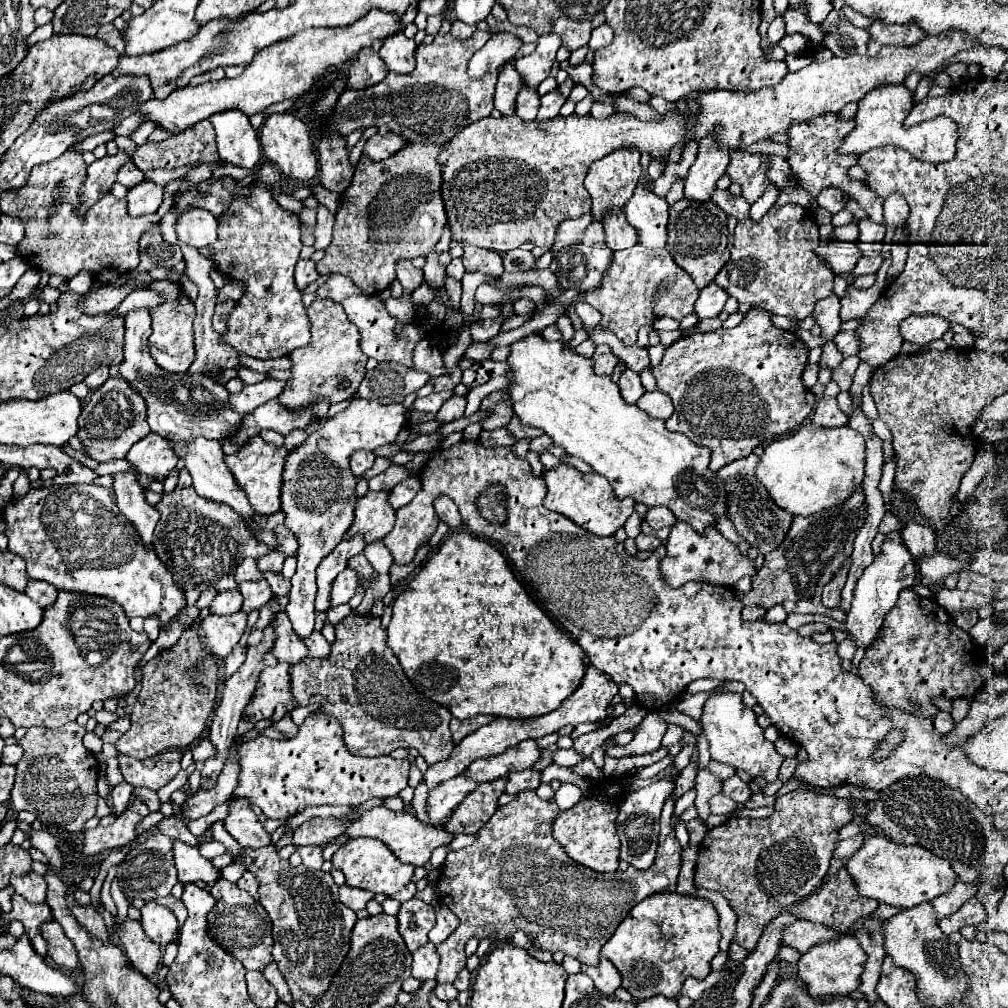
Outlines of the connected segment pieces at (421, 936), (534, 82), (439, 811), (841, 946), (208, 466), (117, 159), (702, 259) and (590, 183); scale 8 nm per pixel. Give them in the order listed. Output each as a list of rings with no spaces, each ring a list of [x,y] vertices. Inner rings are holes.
[[[419,898],[403,902],[399,914],[395,916],[399,924],[399,934],[403,936],[409,952],[415,952],[427,942],[427,932],[435,926],[435,912],[431,904]]]
[[[545,34],[539,38],[533,54],[515,60],[515,70],[519,72],[527,88],[537,88],[549,76],[559,46],[561,38],[557,34]]]
[[[455,776],[447,782],[443,782],[443,786],[437,786],[435,790],[429,790],[427,800],[425,800],[425,808],[427,808],[427,816],[429,822],[433,826],[441,824],[443,818],[447,818],[457,804],[471,792],[475,790],[477,782],[469,780],[465,776]]]
[[[843,936],[831,942],[821,942],[815,948],[809,948],[797,962],[797,970],[799,970],[799,978],[807,984],[811,996],[849,994],[859,986],[859,976],[863,972],[865,960],[867,956],[861,950],[859,942],[853,936]]]
[[[197,438],[193,442],[175,442],[175,440],[169,440],[171,448],[175,450],[177,458],[185,460],[185,468],[189,470],[191,478],[193,478],[193,488],[199,496],[207,498],[207,500],[215,500],[215,502],[223,502],[223,504],[229,504],[235,512],[239,512],[247,522],[251,520],[251,516],[255,514],[255,510],[251,510],[245,494],[241,490],[237,490],[237,484],[235,484],[235,478],[231,476],[229,468],[225,466],[223,462],[223,450],[221,450],[221,444],[215,442],[215,440],[207,440],[207,438]]]
[[[119,150],[115,156],[105,156],[101,160],[95,160],[87,168],[87,180],[83,186],[83,200],[85,204],[95,204],[103,194],[111,192],[111,186],[117,180],[119,166],[127,164],[131,156],[125,150]]]
[[[679,200],[671,206],[669,210],[669,240],[667,240],[667,250],[673,256],[673,260],[693,278],[697,288],[701,290],[707,286],[715,274],[723,268],[723,264],[729,260],[727,252],[727,220],[725,212],[715,204],[715,202],[693,202],[693,200]],[[711,232],[719,232],[719,238],[715,236],[711,240]],[[711,240],[711,242],[707,242]]]
[[[615,150],[613,154],[597,160],[591,164],[587,178],[585,178],[585,188],[591,194],[591,218],[593,222],[601,222],[605,214],[611,214],[615,210],[623,210],[627,200],[631,198],[639,176],[641,176],[641,166],[639,166],[639,152],[637,150]]]

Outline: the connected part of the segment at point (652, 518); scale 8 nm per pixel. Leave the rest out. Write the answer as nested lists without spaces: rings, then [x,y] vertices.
[[[653,506],[649,508],[649,512],[645,514],[645,520],[649,522],[649,526],[653,530],[659,530],[659,528],[665,528],[665,526],[671,526],[675,522],[675,516],[669,508],[665,506]]]

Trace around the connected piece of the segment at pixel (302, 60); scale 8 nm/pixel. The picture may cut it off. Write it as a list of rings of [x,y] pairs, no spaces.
[[[371,10],[351,26],[303,30],[287,40],[275,42],[275,46],[263,48],[259,54],[255,54],[251,66],[247,66],[237,78],[223,78],[219,82],[205,82],[199,86],[185,86],[183,90],[175,90],[175,94],[169,94],[163,102],[151,98],[149,102],[139,106],[139,112],[145,114],[149,120],[157,122],[159,126],[175,132],[229,108],[237,108],[251,116],[275,102],[303,96],[327,72],[335,72],[343,66],[345,60],[355,58],[359,50],[369,48],[375,40],[383,40],[399,32],[403,28],[401,20],[403,16],[399,14],[391,14],[387,10]]]

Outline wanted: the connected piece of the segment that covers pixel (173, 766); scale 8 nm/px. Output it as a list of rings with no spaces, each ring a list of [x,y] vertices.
[[[167,750],[163,754],[135,760],[129,756],[119,756],[119,768],[125,776],[125,782],[131,786],[145,786],[149,790],[159,790],[169,780],[175,778],[175,774],[181,770],[181,752],[179,750]]]

